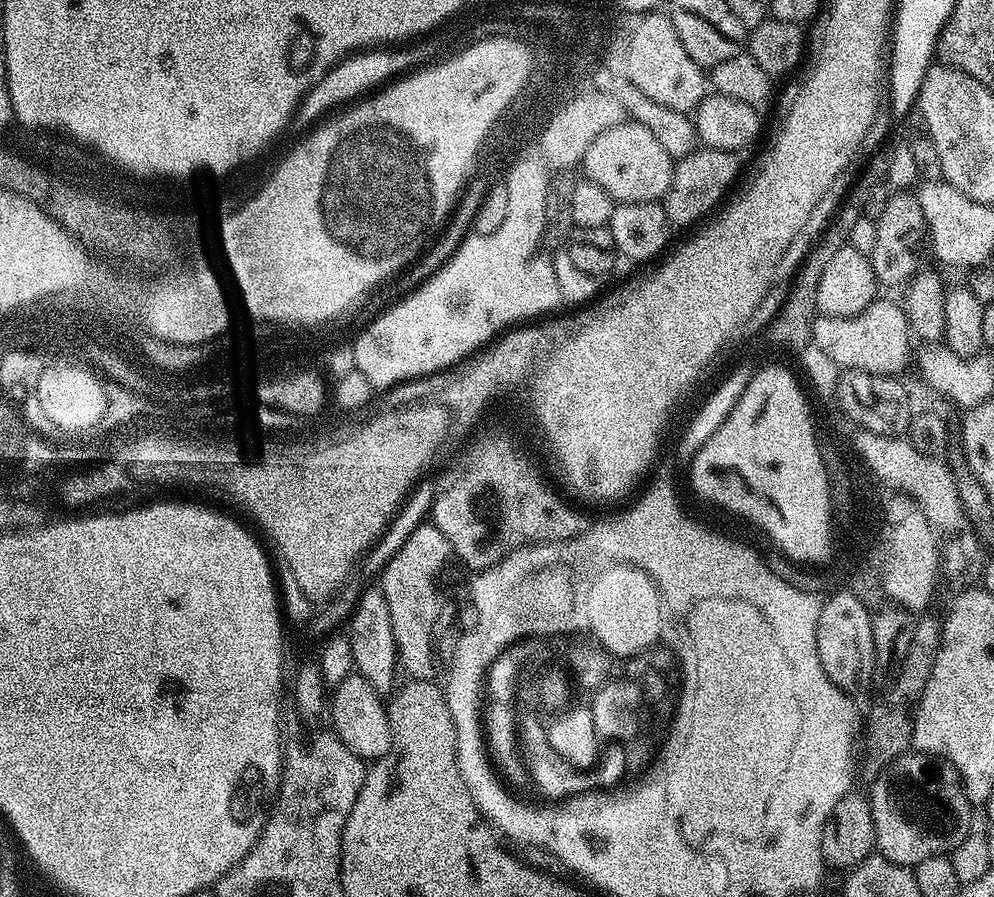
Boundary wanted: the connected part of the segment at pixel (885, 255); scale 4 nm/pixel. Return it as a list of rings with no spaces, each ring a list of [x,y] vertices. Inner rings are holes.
[[[900,190],[889,195],[886,210],[876,220],[878,242],[874,242],[874,250],[870,254],[872,269],[877,281],[884,284],[907,285],[917,272],[921,271],[920,255],[929,243],[926,214],[922,214],[919,195],[908,190]]]

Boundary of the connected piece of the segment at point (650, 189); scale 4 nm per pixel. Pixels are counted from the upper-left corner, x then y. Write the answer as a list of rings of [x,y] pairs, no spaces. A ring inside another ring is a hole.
[[[635,122],[616,124],[598,134],[582,158],[583,175],[611,194],[621,204],[650,204],[663,201],[672,184],[674,159],[662,148],[651,130]]]

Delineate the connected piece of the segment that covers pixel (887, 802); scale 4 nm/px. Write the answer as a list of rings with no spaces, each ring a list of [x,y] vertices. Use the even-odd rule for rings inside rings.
[[[912,750],[896,757],[877,776],[880,777],[873,782],[872,792],[870,791],[876,848],[879,855],[885,856],[890,862],[914,866],[925,858],[949,855],[954,846],[958,846],[958,842],[962,842],[962,838],[966,838],[968,833],[973,831],[973,805],[968,802],[964,785],[960,783],[958,770],[948,761]]]

